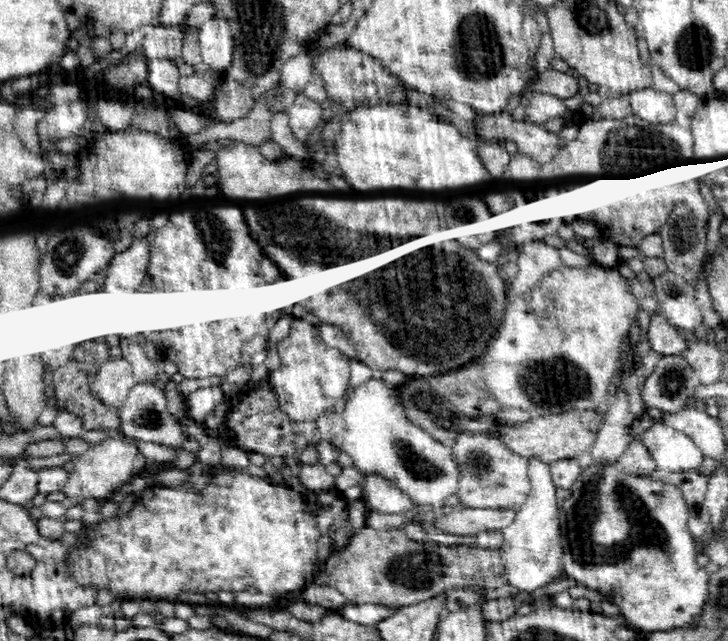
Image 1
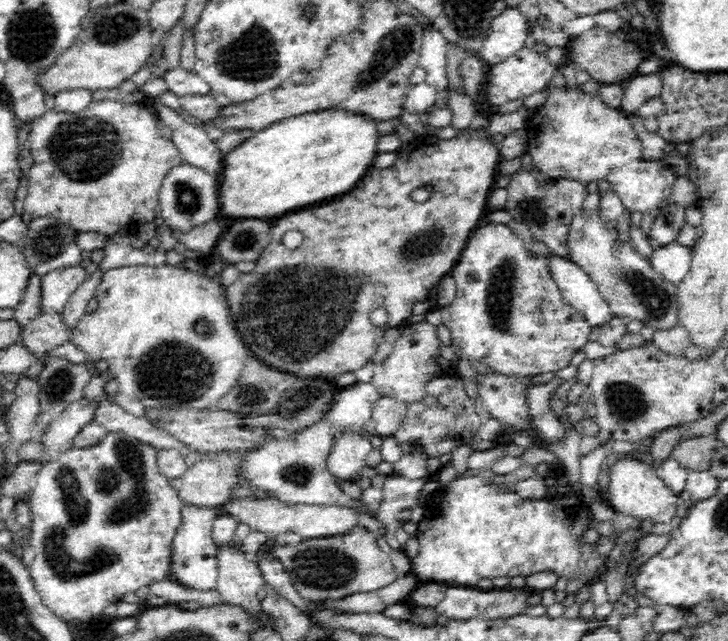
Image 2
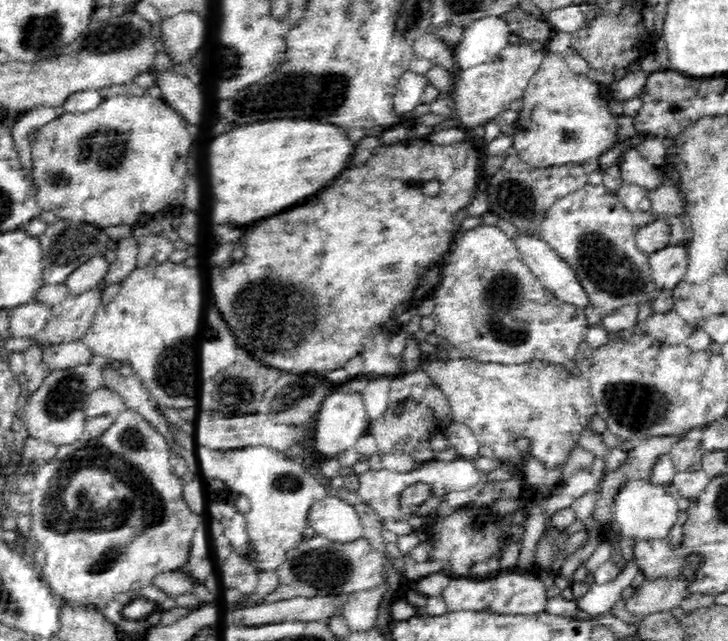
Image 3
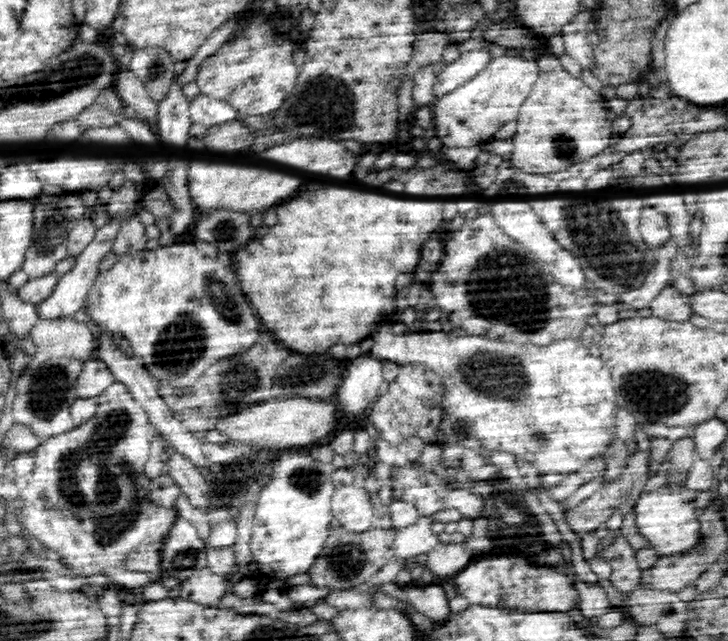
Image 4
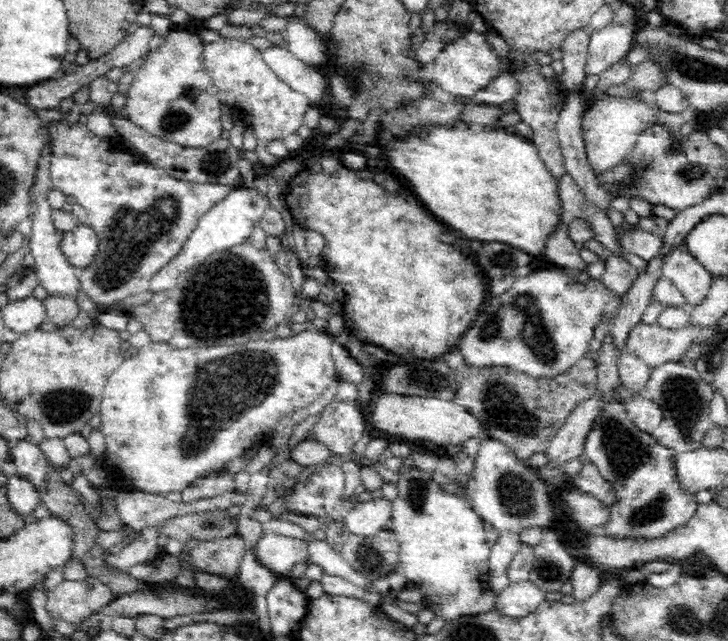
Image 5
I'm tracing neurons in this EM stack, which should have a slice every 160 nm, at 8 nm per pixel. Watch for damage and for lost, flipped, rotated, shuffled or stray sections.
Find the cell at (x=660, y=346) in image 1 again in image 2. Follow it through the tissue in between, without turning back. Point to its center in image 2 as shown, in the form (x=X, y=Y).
(x=77, y=306)

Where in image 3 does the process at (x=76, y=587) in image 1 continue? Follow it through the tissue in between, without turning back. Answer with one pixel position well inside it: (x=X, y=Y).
(x=723, y=527)

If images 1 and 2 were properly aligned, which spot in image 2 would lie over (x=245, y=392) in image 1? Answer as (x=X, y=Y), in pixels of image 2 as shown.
(x=484, y=388)

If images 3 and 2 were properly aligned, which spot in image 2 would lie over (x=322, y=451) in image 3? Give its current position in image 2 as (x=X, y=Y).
(x=333, y=451)

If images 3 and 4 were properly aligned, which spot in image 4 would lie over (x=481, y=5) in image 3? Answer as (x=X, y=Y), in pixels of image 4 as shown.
(x=486, y=19)

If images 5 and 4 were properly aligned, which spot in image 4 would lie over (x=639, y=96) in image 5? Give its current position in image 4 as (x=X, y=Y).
(x=87, y=127)

